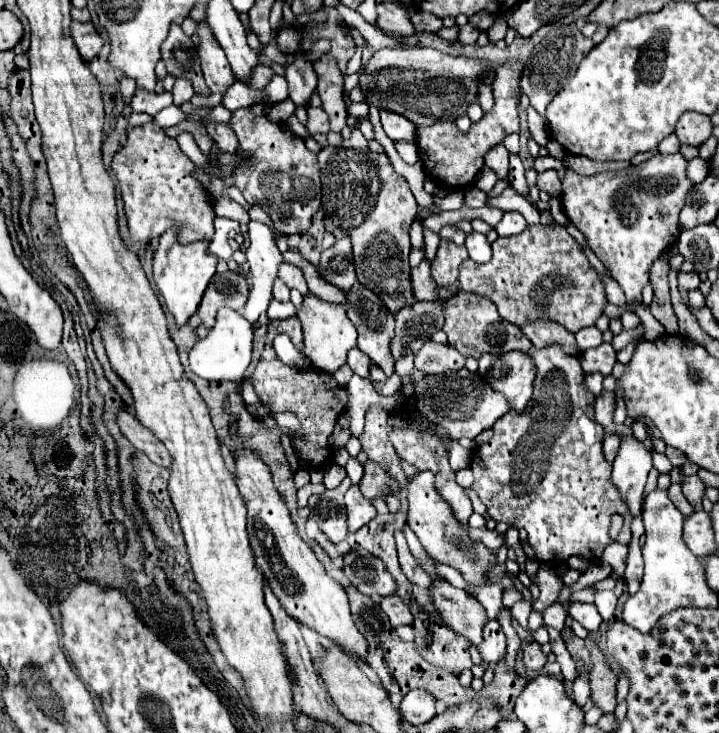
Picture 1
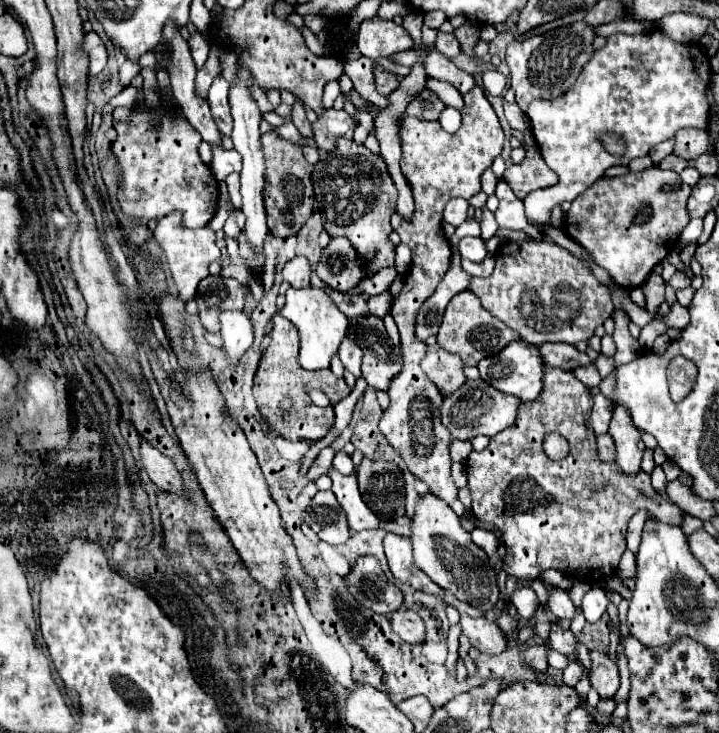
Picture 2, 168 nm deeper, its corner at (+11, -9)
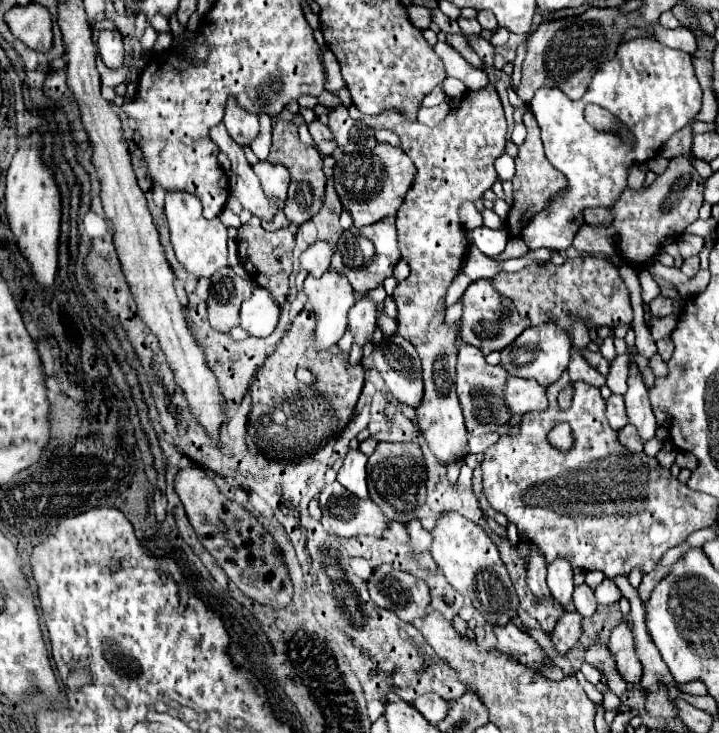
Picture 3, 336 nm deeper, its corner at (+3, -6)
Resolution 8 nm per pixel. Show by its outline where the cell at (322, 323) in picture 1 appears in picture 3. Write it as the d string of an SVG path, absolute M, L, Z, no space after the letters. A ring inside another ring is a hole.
M335 270L325 272L321 278L307 278L305 280L305 294L307 294L307 308L315 314L317 328L315 328L315 350L325 352L335 346L347 330L347 312L355 304L351 284L345 276L337 274Z

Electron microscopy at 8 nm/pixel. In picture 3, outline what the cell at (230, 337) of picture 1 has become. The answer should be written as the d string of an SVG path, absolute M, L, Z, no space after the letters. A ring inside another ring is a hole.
M255 288L253 296L241 304L239 326L257 338L267 338L279 320L279 308L265 288Z

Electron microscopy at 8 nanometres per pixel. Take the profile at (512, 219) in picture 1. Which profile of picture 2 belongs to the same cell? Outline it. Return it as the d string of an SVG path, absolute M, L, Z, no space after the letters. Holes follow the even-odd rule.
M505 181L497 183L497 191L495 191L497 199L499 199L499 207L495 211L495 219L499 223L501 229L521 229L525 233L529 233L533 239L541 239L543 235L539 235L535 229L531 229L527 225L527 217L523 211L523 201L517 199L509 185Z

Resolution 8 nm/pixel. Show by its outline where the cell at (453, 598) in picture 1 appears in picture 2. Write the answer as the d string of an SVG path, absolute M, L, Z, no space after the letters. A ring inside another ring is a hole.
M461 615L459 625L463 627L463 633L469 637L471 645L487 655L499 655L507 649L507 637L499 629L499 625L487 617L469 617Z

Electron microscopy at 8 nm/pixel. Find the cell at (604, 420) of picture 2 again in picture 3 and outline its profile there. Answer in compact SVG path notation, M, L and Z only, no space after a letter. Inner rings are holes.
M613 394L613 396L607 400L607 410L605 410L605 416L607 416L609 426L611 426L613 430L619 430L621 426L625 426L625 424L627 424L627 414L625 414L623 396Z

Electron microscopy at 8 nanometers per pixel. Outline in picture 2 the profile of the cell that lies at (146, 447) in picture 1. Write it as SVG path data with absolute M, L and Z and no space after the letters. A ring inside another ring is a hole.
M147 441L141 443L141 465L149 473L151 481L161 489L169 493L183 493L183 479L181 473L177 471L175 463L165 457L161 451L151 447Z

